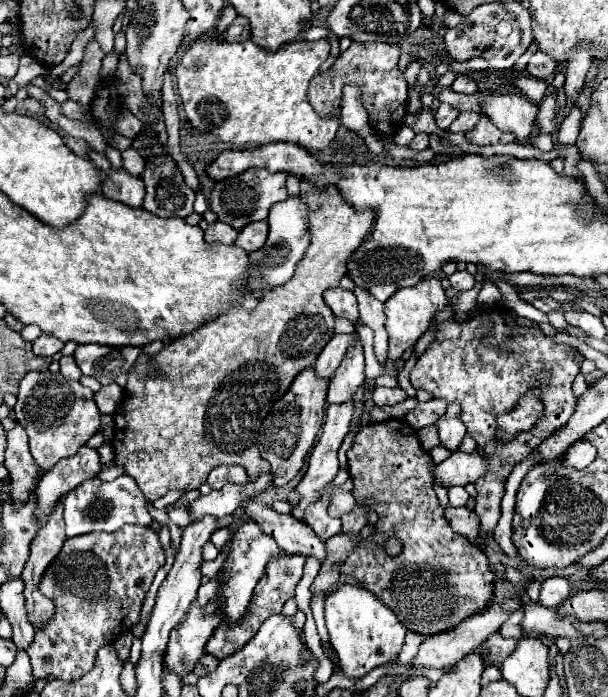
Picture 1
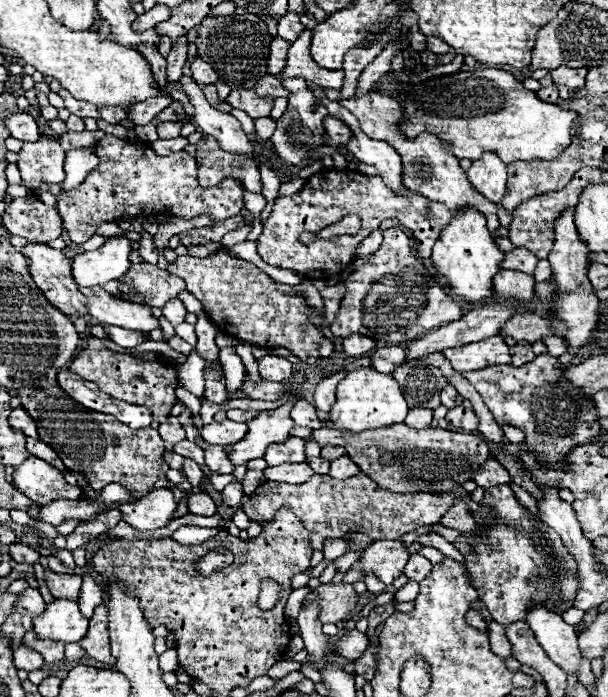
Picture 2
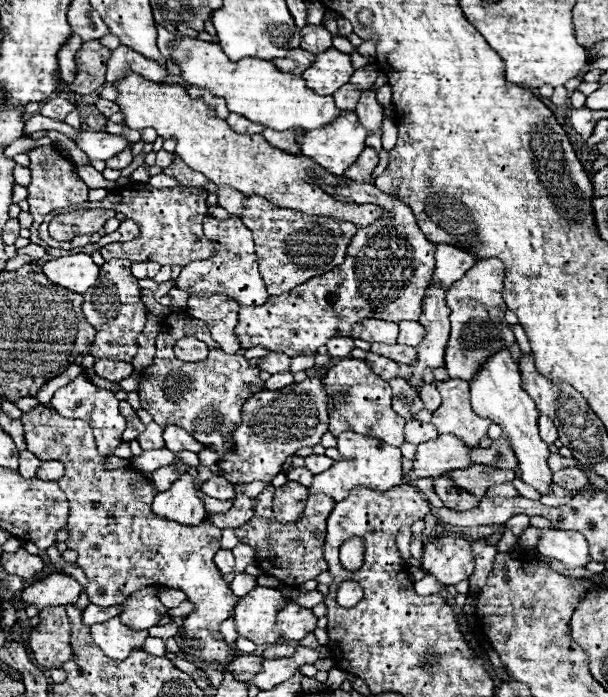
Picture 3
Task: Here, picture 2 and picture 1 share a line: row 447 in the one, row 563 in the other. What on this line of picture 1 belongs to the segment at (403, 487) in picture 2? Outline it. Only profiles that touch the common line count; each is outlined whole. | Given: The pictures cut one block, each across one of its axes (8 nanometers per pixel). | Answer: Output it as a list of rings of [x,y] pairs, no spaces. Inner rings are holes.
[[[396,418],[380,424],[362,426],[346,456],[348,470],[354,480],[352,494],[356,500],[368,502],[368,506],[378,514],[378,522],[374,526],[374,538],[370,542],[362,540],[362,548],[356,548],[346,558],[346,562],[340,566],[340,572],[356,578],[360,584],[366,584],[370,592],[374,592],[388,608],[394,610],[394,614],[408,630],[426,636],[450,630],[454,628],[454,624],[470,616],[470,612],[478,612],[478,608],[486,606],[492,598],[492,582],[496,576],[492,574],[484,552],[476,548],[466,536],[456,534],[450,524],[446,524],[442,516],[442,506],[432,488],[430,458],[420,448],[416,430],[410,428],[404,420]],[[392,536],[402,542],[402,552],[398,556],[390,556],[384,546],[385,541]]]

